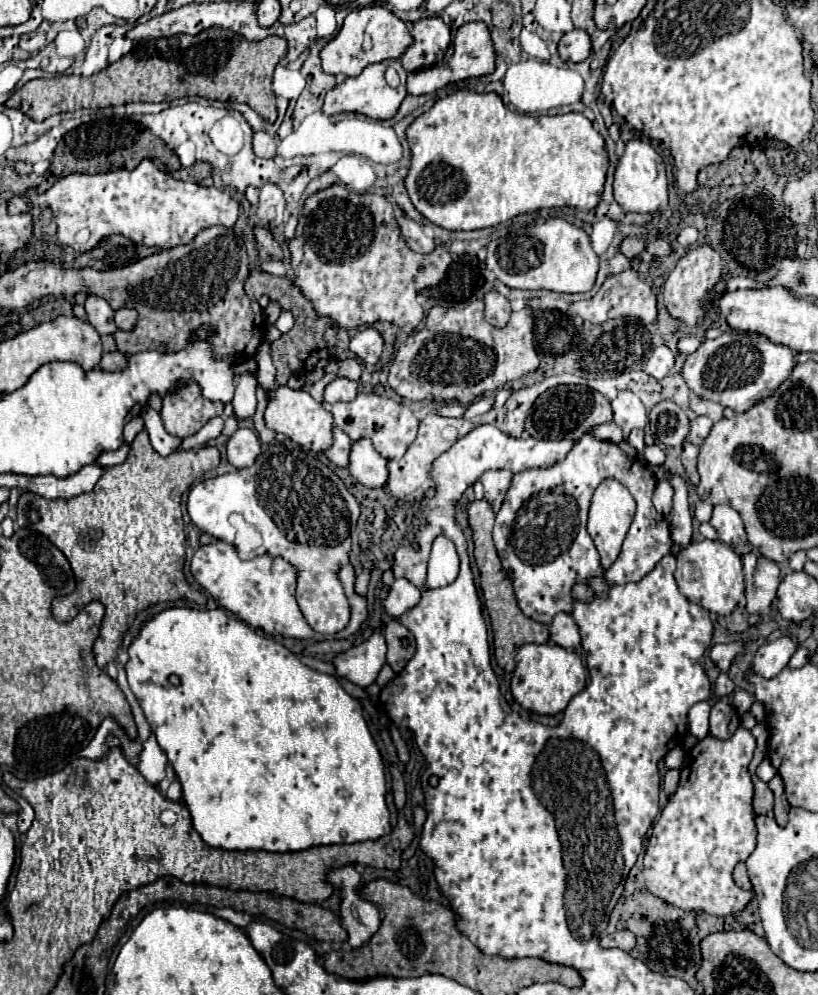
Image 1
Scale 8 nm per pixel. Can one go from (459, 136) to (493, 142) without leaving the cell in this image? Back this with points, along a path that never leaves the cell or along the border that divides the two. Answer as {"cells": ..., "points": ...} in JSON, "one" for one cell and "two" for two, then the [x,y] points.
{"cells":"one","points":[[476,136]]}

